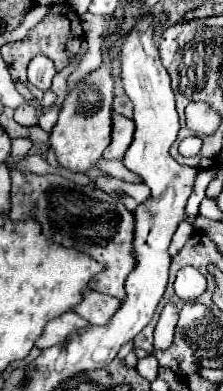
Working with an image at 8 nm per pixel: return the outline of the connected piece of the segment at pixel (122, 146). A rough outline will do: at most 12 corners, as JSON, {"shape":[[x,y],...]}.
{"shape":[[112,113],[112,141],[104,159],[122,159],[134,121]]}

